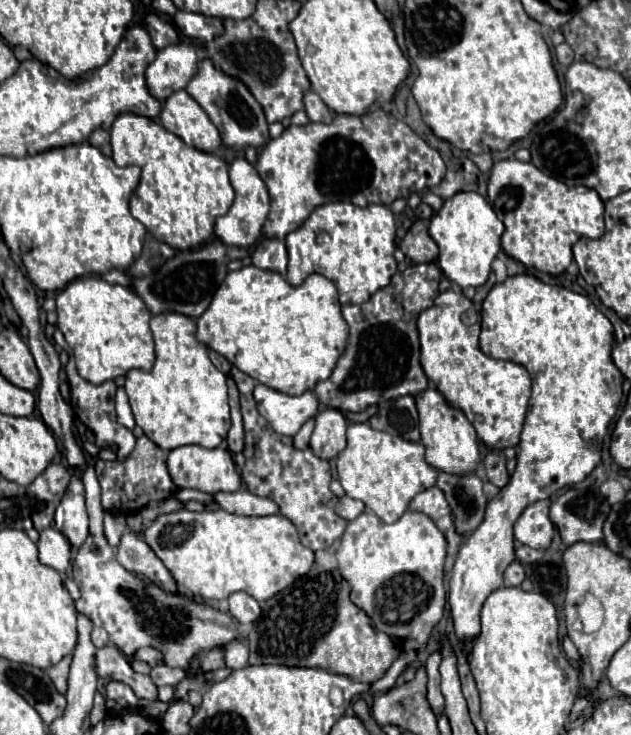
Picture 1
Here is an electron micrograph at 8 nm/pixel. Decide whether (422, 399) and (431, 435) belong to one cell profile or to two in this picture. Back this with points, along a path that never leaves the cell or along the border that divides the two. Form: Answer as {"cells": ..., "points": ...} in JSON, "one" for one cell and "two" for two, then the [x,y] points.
{"cells":"one","points":[[424,419]]}

